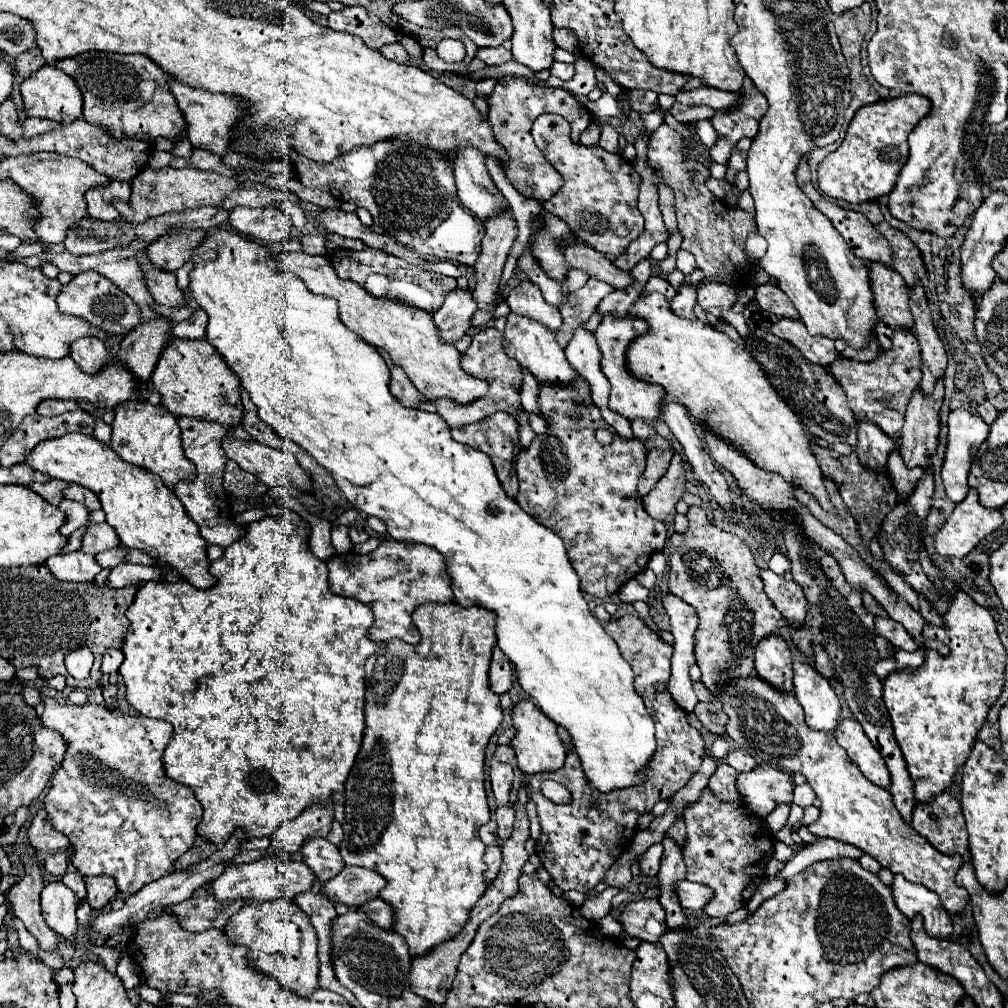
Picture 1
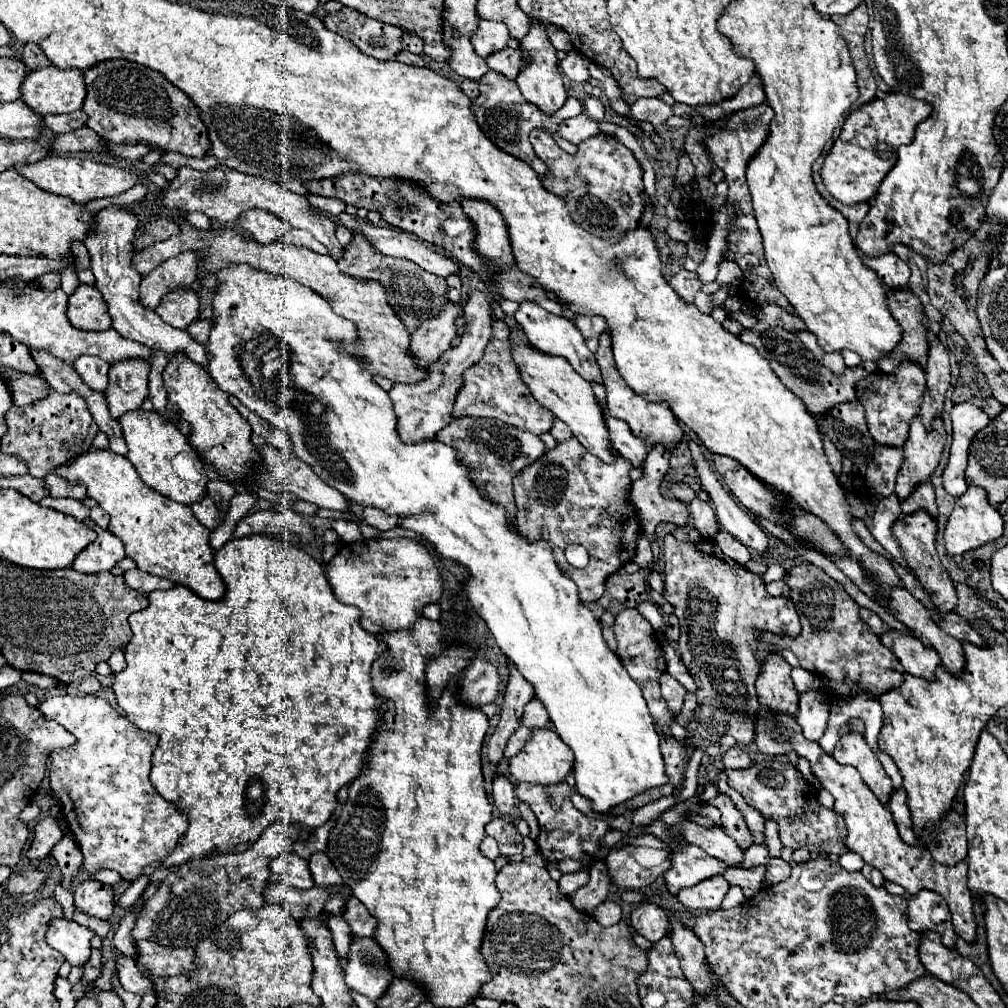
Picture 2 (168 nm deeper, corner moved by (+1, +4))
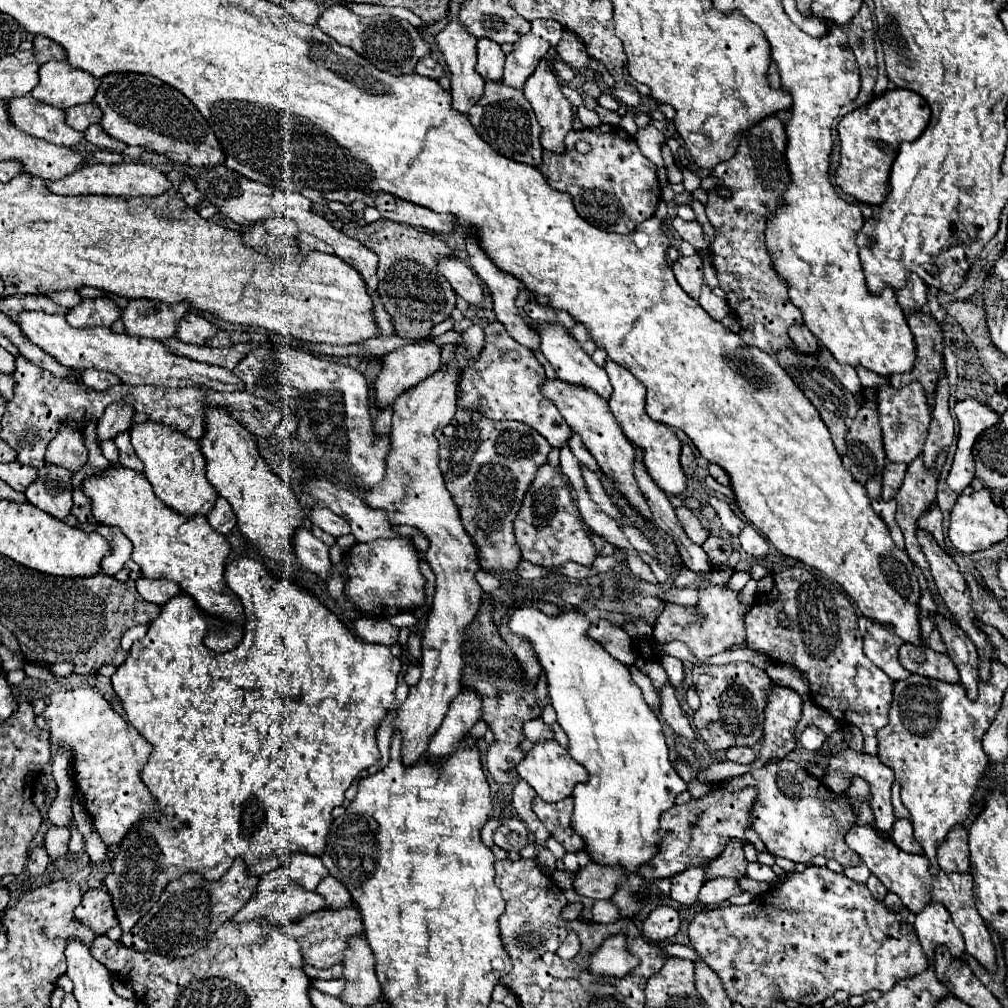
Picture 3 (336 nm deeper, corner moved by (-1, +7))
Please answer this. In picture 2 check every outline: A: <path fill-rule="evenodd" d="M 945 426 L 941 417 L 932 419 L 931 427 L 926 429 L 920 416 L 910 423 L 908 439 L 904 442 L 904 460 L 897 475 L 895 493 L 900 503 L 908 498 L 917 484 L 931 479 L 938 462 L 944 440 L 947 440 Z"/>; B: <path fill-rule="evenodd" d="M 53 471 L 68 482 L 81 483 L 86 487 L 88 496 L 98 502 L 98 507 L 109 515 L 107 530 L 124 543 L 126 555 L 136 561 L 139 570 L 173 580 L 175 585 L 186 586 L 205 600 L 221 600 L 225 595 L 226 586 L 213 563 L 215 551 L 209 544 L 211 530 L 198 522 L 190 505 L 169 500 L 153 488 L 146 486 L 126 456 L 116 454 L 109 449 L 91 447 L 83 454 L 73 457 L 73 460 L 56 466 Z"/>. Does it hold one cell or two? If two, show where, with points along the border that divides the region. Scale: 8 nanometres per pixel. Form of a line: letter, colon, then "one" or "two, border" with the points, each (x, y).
A: one
B: one

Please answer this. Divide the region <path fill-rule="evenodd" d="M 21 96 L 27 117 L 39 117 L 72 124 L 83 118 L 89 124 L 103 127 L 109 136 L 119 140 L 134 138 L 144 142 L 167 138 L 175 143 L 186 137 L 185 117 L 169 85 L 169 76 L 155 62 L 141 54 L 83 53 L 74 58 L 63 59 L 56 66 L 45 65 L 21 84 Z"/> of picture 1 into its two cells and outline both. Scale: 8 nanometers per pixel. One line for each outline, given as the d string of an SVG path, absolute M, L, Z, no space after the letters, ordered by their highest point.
M83 53L74 58L57 62L56 68L71 76L83 96L82 118L98 127L103 127L109 136L119 140L134 138L144 142L167 138L175 143L186 137L185 117L169 85L169 76L155 62L141 54Z
M45 65L21 84L21 96L25 106L27 117L39 117L58 122L61 125L72 124L82 118L83 96L77 87L77 83L71 76L56 68Z

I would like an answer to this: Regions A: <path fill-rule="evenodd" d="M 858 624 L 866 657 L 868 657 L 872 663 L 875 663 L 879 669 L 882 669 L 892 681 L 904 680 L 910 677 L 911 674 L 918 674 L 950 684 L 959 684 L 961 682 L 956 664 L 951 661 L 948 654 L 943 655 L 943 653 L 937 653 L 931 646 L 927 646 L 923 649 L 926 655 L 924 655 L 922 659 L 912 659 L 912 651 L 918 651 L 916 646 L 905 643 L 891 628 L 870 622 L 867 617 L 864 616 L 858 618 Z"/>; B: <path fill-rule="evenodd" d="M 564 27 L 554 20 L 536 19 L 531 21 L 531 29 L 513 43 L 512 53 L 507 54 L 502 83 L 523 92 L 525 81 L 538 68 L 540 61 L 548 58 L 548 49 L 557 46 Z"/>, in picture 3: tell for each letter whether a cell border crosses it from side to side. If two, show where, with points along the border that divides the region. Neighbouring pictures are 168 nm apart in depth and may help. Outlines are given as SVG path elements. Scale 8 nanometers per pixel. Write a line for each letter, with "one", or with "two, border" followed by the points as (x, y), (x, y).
A: two, border (904, 642), (898, 650), (898, 659), (911, 673)
B: one

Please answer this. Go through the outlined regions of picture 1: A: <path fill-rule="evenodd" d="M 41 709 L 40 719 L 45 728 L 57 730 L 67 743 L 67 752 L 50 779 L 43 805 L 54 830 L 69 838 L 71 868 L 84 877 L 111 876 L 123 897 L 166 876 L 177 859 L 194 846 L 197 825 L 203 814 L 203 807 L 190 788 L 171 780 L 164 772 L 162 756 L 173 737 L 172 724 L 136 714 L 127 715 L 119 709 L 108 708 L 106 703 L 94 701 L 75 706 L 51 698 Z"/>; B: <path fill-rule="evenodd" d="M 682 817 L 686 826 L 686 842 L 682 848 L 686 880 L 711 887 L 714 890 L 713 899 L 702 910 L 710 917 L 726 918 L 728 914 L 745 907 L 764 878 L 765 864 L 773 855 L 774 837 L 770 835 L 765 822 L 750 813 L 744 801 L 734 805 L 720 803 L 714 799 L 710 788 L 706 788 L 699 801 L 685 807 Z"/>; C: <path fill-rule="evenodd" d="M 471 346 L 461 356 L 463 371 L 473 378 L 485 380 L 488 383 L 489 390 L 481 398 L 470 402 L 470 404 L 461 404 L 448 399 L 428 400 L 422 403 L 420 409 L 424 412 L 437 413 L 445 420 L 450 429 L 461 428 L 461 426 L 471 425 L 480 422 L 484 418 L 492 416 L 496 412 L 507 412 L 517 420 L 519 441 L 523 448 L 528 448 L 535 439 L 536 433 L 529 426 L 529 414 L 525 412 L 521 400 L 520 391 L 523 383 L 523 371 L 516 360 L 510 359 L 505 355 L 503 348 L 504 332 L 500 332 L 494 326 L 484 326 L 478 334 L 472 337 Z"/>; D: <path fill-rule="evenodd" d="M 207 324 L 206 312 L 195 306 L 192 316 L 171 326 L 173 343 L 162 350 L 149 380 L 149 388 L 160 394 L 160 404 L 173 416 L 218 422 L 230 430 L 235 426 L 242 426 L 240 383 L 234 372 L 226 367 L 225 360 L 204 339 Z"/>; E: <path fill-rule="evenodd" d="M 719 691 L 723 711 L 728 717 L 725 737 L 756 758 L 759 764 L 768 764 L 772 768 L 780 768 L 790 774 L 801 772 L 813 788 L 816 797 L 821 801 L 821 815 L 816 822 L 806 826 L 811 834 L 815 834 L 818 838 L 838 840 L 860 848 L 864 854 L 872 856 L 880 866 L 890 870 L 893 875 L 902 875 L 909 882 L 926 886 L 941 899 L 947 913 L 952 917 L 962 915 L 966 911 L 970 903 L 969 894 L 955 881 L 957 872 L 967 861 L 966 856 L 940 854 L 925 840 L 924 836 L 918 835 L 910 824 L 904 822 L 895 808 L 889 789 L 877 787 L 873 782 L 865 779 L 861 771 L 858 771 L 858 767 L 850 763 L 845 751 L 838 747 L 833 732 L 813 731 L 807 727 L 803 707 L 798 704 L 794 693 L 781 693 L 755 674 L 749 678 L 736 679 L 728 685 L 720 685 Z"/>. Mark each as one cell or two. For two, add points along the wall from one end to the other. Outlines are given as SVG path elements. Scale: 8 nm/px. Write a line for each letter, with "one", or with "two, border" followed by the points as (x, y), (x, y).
A: one
B: one
C: one
D: two, border (174, 338), (189, 339), (203, 339)
E: one

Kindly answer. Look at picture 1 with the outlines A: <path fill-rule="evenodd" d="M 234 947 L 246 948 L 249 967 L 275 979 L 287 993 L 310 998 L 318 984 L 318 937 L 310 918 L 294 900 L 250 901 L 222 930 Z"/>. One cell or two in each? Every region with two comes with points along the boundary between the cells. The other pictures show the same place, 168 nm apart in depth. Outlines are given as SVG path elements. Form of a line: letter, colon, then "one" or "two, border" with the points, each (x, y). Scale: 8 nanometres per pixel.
A: one

